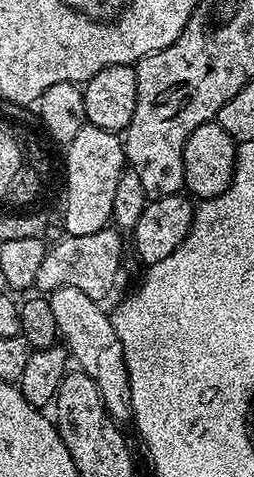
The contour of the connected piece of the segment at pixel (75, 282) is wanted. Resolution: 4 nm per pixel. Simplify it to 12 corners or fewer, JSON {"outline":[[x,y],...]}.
{"outline":[[115,228],[63,236],[34,289],[78,288],[103,300],[119,278]]}

